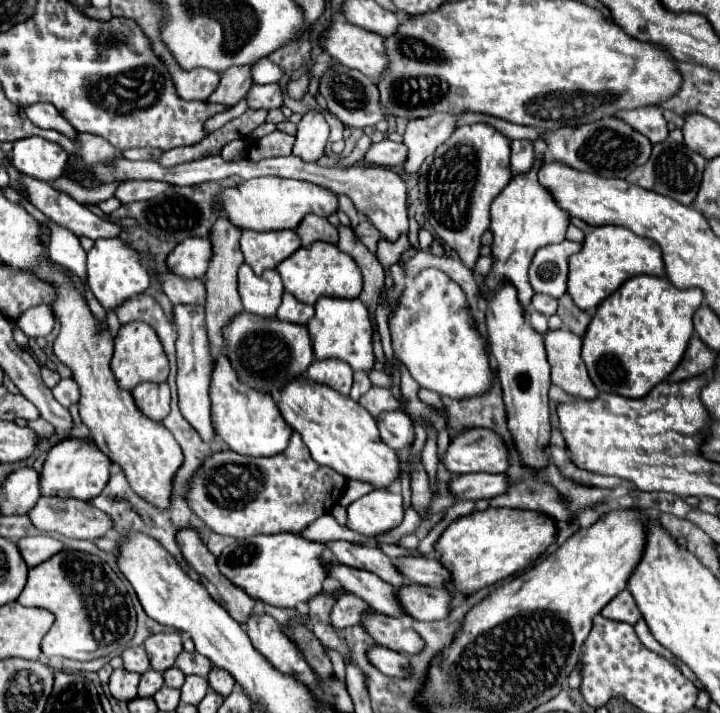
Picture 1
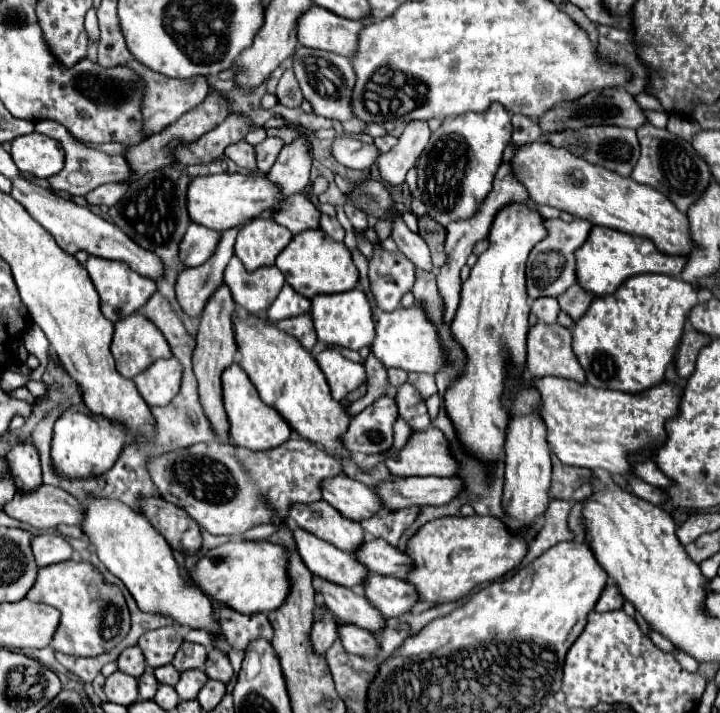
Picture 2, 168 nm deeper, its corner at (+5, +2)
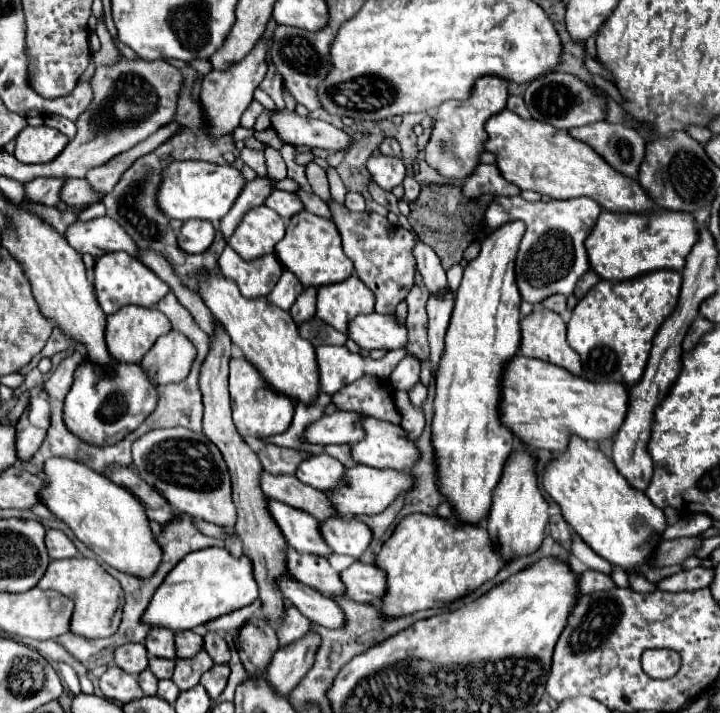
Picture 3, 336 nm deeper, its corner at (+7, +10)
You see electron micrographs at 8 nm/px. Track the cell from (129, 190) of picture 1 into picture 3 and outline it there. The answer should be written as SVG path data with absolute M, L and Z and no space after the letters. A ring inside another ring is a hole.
M85 177L81 181L69 179L61 191L61 201L67 205L93 205L99 203L101 197L105 197L105 193L93 193L93 187Z

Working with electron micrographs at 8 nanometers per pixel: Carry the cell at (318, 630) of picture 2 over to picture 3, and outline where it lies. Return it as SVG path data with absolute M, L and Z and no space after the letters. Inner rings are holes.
M311 629L309 633L305 633L305 637L301 637L301 641L293 641L293 645L277 649L267 669L269 683L279 693L289 695L297 687L301 677L313 667L317 645L321 645L321 635Z

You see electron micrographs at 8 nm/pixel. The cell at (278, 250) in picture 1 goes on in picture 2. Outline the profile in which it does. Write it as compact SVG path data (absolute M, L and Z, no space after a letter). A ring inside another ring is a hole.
M257 217L237 235L235 255L243 261L247 271L255 271L265 265L273 265L275 257L291 241L291 233L277 225L273 219Z

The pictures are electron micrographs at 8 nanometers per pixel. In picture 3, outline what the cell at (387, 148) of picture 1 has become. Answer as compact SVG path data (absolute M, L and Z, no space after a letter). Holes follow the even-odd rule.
M285 109L271 113L271 127L289 145L309 145L327 151L345 151L353 141L343 129L337 129L327 121L299 117L297 113Z

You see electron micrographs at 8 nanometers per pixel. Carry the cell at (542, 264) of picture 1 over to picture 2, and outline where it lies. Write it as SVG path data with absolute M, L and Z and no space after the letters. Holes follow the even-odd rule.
M575 217L575 221L565 223L561 219L545 219L545 229L547 237L539 241L527 261L527 293L531 299L539 297L559 297L563 295L573 283L577 283L575 275L575 251L585 243L593 223L585 221L581 217Z

